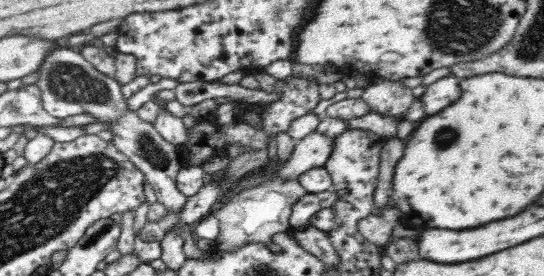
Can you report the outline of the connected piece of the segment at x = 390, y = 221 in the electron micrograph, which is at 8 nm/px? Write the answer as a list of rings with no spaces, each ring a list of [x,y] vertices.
[[[396,206],[385,208],[381,215],[368,215],[358,221],[359,233],[365,240],[385,248],[391,237],[391,229],[401,224],[402,213]]]

